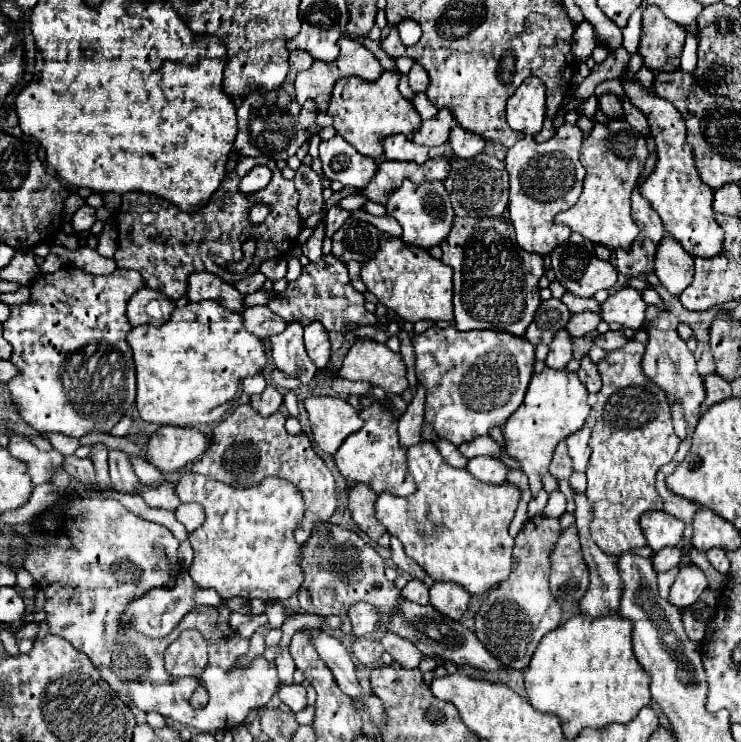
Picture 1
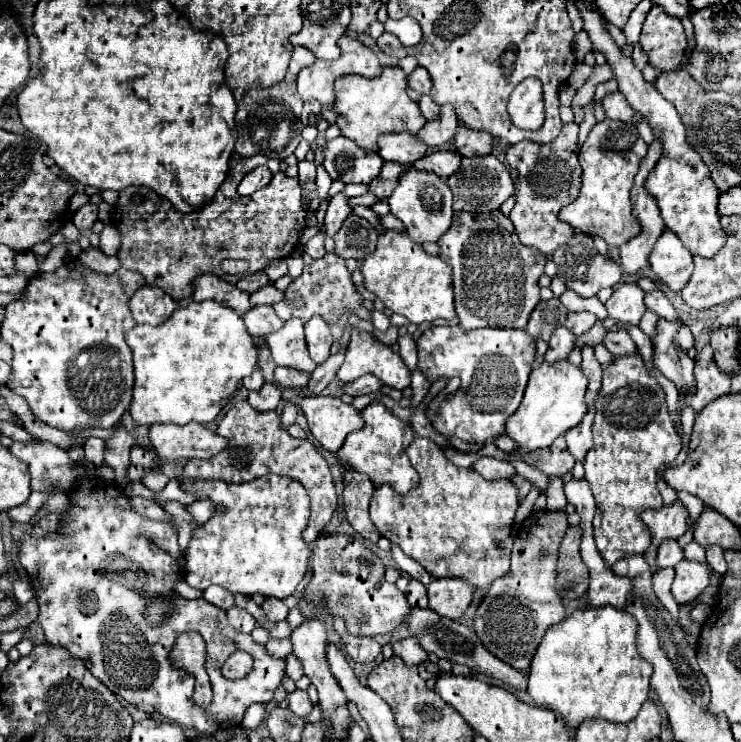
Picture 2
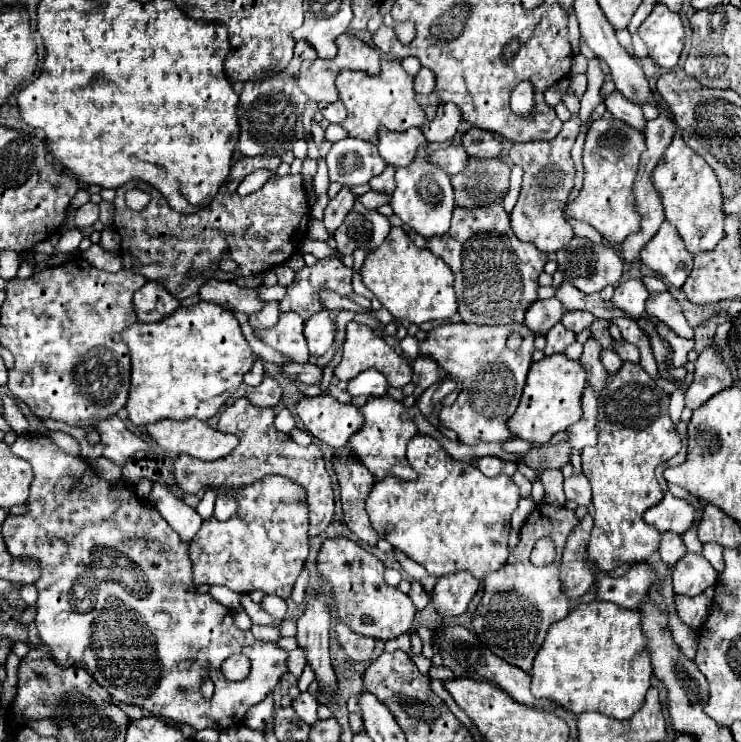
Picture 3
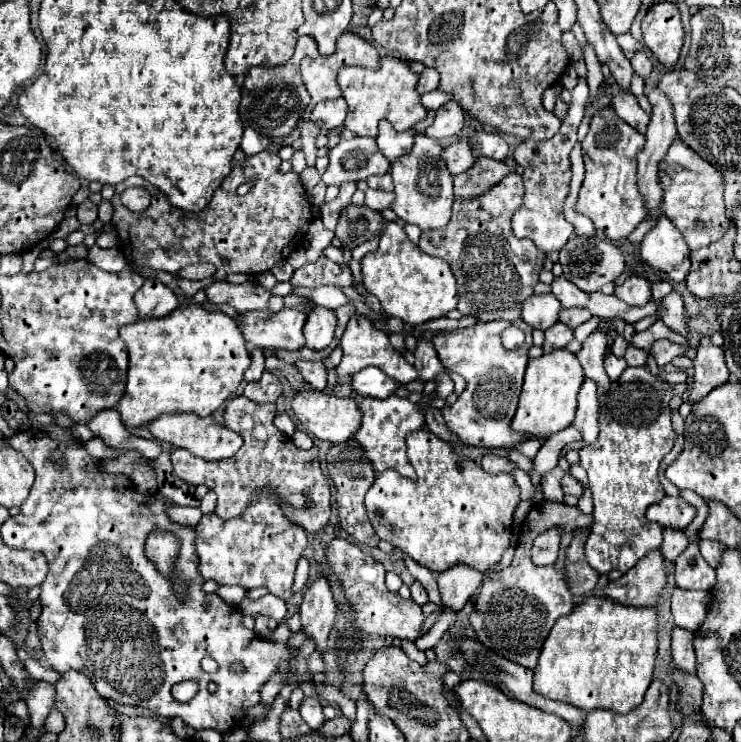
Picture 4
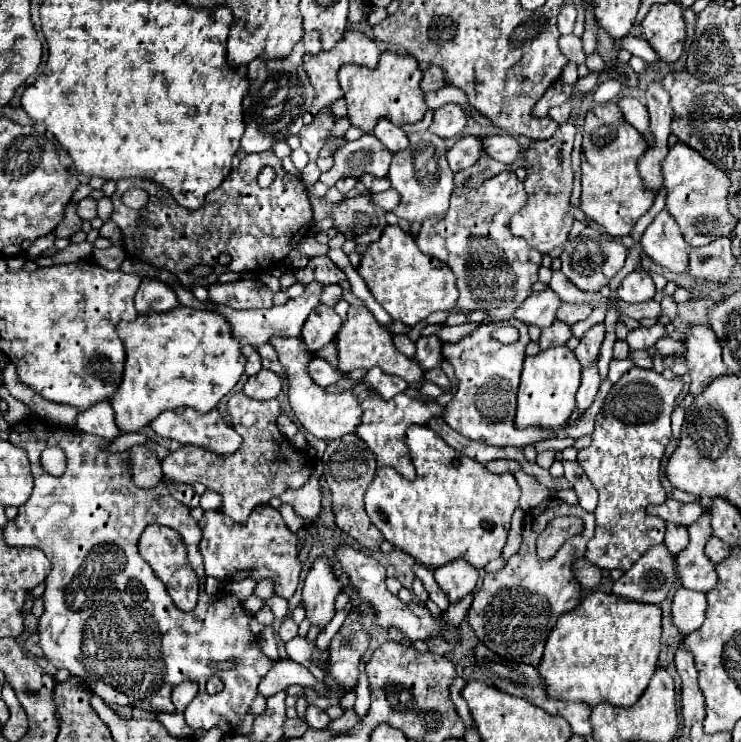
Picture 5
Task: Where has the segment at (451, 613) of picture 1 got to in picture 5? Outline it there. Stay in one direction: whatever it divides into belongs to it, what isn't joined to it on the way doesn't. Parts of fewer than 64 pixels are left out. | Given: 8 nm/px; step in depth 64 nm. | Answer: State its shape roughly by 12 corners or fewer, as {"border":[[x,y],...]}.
{"border":[[460,558],[434,578],[454,604],[476,590],[478,570]]}

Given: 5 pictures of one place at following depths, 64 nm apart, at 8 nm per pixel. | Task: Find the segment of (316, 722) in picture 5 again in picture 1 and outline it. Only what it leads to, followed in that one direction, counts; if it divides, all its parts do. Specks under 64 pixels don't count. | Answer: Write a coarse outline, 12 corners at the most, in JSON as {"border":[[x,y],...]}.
{"border":[[300,684],[278,686],[280,700],[290,710],[306,708],[306,688]]}

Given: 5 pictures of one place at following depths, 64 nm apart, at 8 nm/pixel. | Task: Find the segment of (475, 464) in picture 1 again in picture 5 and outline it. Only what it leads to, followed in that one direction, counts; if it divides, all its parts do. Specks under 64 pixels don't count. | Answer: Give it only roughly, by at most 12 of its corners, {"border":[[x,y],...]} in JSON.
{"border":[[492,460],[486,464],[490,472],[504,474],[520,470],[516,460]]}

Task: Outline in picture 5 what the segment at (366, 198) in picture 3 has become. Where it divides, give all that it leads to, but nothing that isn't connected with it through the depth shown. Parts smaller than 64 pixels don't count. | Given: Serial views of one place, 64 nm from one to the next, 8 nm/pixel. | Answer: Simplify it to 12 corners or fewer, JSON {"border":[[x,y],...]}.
{"border":[[394,188],[372,194],[376,206],[392,212],[400,204]]}

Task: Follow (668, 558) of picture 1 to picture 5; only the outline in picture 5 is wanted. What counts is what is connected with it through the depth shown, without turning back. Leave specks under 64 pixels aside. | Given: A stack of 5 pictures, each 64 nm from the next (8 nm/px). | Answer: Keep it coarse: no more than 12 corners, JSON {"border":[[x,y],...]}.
{"border":[[666,526],[664,544],[678,554],[688,546],[686,526]]}

